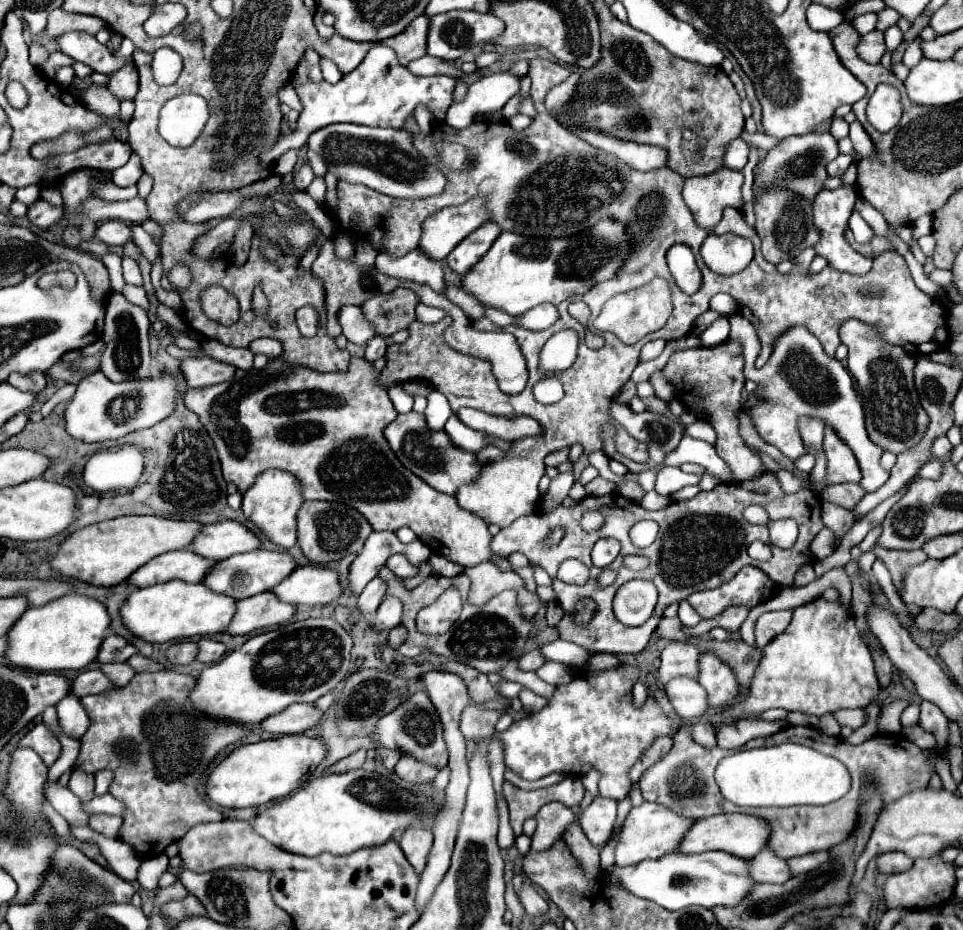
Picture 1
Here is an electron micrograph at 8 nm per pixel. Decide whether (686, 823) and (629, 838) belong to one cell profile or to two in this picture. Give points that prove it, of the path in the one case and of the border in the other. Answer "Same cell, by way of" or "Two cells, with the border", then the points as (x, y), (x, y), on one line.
Same cell, by way of (634, 839)

